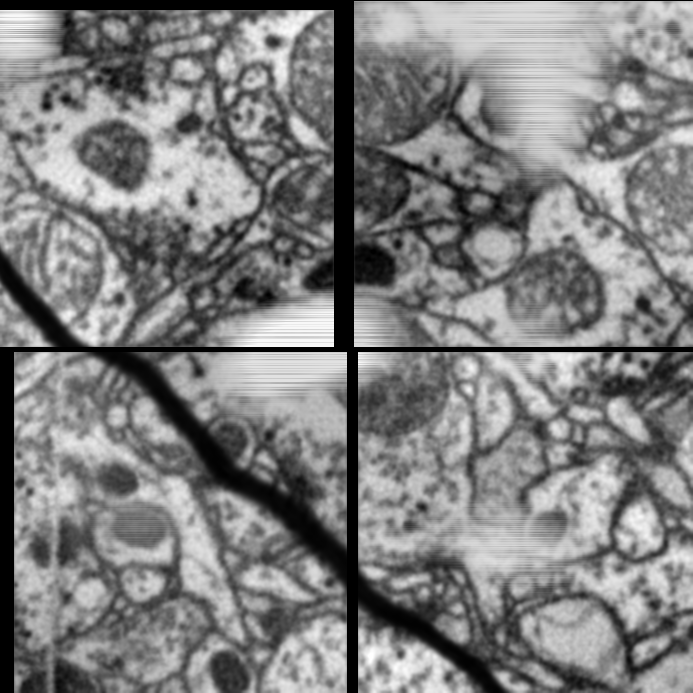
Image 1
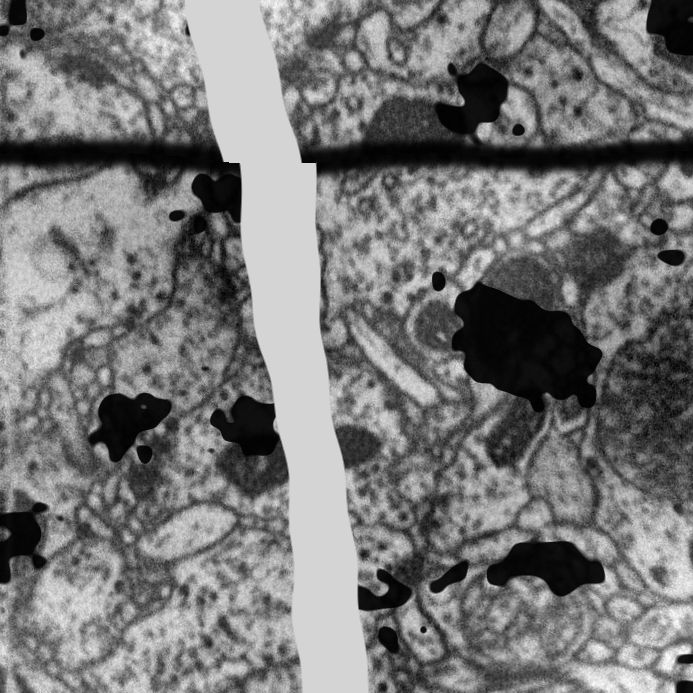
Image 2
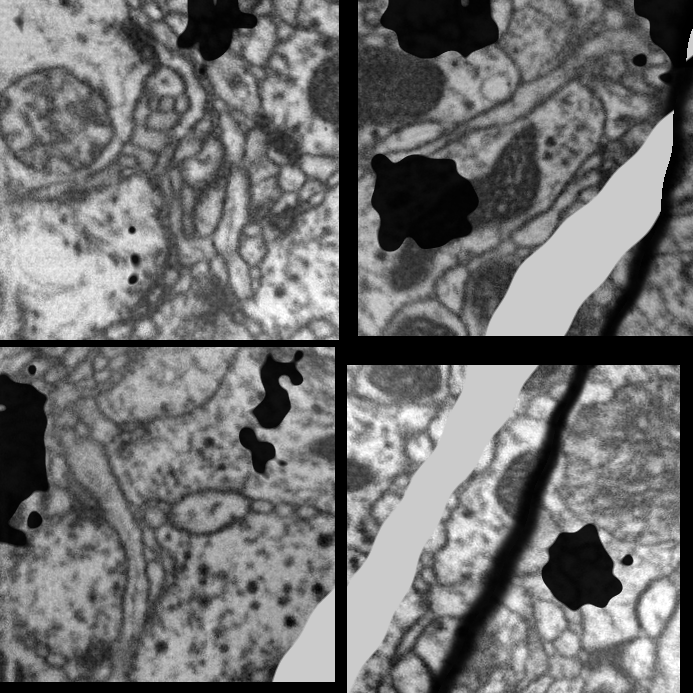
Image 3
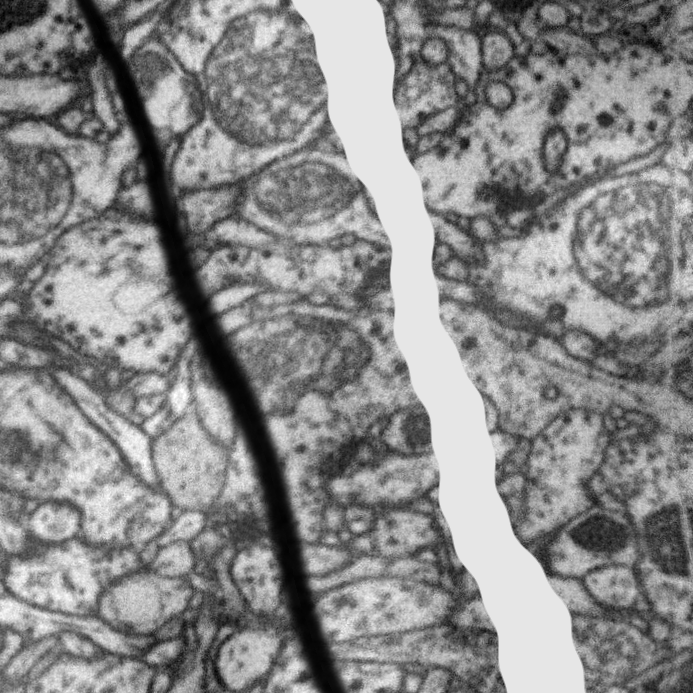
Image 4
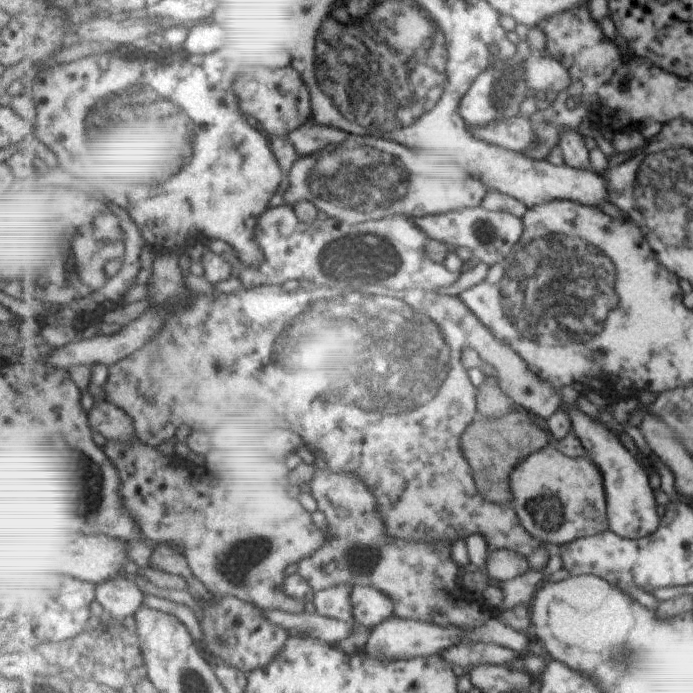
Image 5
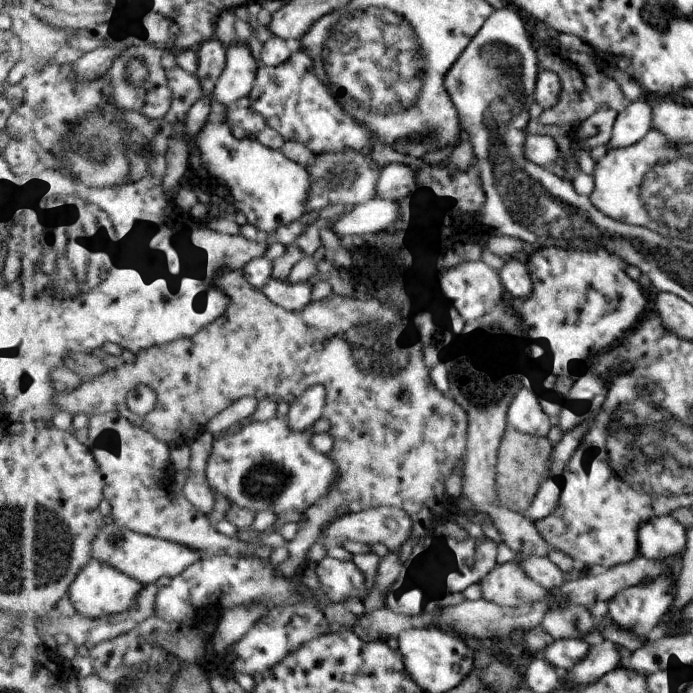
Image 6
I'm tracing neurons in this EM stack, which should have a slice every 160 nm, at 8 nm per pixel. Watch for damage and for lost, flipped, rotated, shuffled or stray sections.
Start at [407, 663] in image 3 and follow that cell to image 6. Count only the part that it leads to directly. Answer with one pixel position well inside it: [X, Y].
[440, 662]

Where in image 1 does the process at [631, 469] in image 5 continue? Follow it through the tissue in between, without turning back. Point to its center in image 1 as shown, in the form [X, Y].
[639, 533]

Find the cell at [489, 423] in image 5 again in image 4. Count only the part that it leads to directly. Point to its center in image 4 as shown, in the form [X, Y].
[189, 469]

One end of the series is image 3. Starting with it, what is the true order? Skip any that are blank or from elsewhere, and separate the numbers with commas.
3, 2, 6, 4, 1, 5

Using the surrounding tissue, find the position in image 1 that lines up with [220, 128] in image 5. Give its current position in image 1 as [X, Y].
[196, 150]

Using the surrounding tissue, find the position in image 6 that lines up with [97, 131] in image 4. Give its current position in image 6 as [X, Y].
[603, 134]

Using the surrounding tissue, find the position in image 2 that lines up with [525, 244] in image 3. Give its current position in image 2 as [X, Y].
[549, 231]

